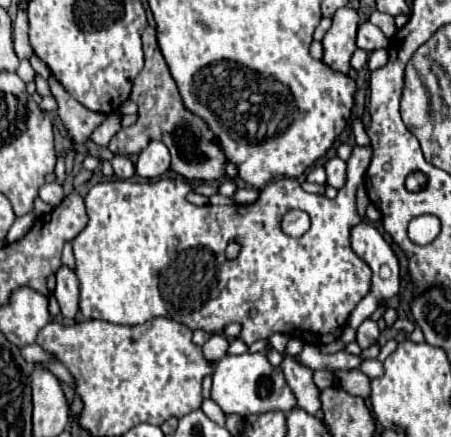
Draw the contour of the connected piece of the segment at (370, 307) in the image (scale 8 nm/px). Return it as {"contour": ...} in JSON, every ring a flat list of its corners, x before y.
{"contour":[[364,220,360,224,356,224,356,226,352,226,352,230,350,230,350,246,356,252,356,256,362,258,374,272,370,294,364,296,364,300,356,306,356,310,352,312,352,316,348,320,348,326,356,330,378,308,380,298,392,298,392,296,398,294,398,290,400,290,400,264,398,264,398,258,396,258,394,250,390,248,390,244,384,240,384,236,374,226,366,224]]}

